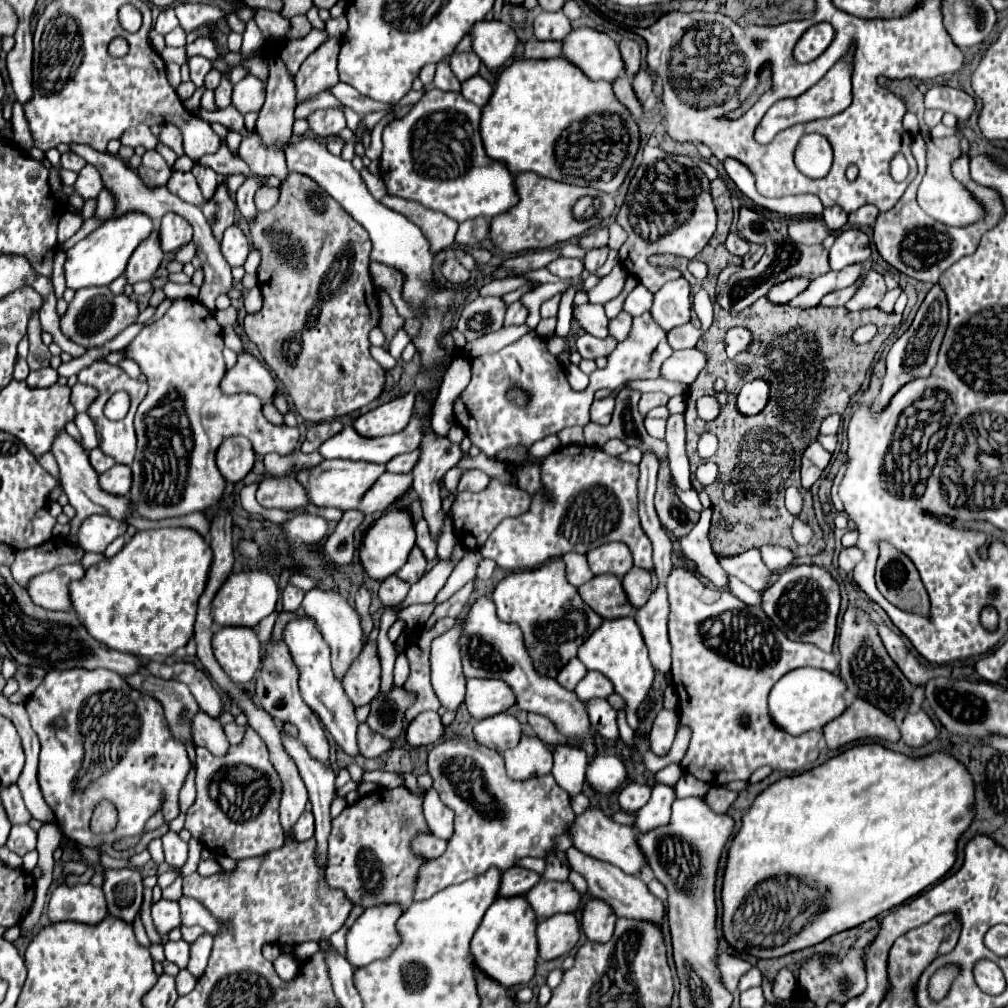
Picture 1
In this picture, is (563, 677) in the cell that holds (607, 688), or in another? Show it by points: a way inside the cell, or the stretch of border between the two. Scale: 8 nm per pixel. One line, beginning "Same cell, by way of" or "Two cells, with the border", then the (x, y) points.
Two cells, with the border (574, 691), (575, 687), (578, 685), (578, 682), (586, 675), (587, 670)

